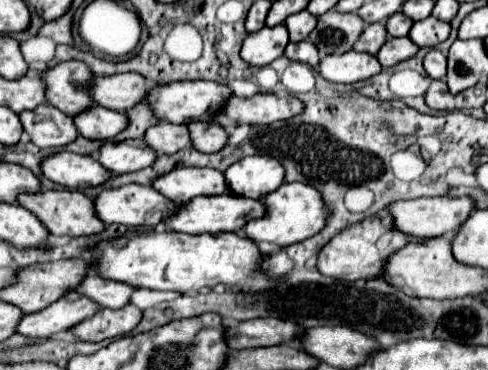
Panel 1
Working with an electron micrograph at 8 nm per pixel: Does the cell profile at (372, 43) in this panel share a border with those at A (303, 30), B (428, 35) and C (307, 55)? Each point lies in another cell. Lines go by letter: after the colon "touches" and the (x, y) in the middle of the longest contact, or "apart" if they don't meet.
A: apart
B: apart
C: apart

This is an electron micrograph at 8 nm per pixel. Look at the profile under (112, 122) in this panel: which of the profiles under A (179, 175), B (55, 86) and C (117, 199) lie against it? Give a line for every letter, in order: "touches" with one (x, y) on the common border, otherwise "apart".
A: apart
B: touches (83, 111)
C: apart

